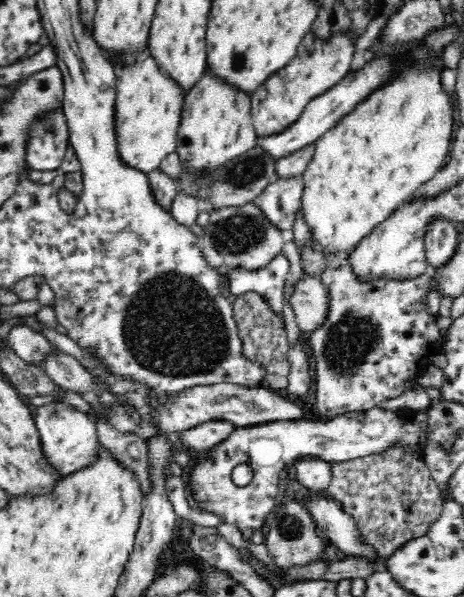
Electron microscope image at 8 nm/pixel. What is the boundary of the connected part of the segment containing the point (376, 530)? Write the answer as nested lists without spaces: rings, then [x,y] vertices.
[[[393,442],[386,450],[347,461],[328,462],[331,479],[326,495],[335,499],[344,512],[357,520],[369,544],[385,559],[400,545],[427,535],[441,517],[440,487],[430,474],[424,452]]]

